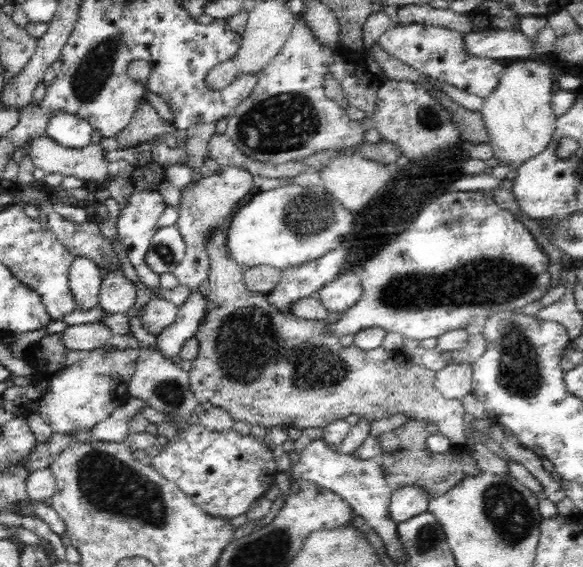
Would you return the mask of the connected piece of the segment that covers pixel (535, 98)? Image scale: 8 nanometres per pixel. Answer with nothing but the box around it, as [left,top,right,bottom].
[480,61,557,167]

